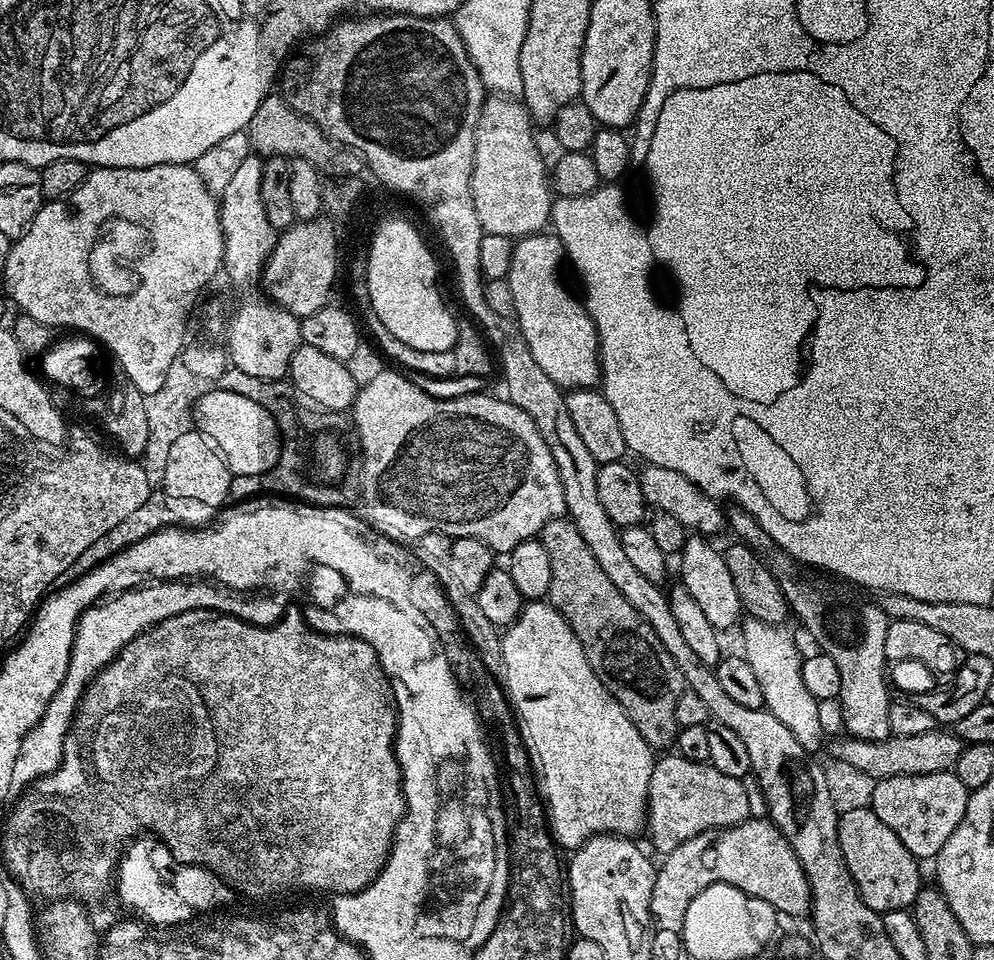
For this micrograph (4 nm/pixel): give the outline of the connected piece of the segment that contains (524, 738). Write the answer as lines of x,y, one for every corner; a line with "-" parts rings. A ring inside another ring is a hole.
528,602
520,610
520,617
512,624
507,625
506,631
500,637
500,646
502,648
502,662
504,663
504,675
502,677
502,687
507,695
508,703
512,705
513,713
520,730
520,739
526,746
528,757
532,763
532,772
536,776
536,786
540,790
540,799
546,805
548,813
548,822
552,839
556,841
561,849
575,850
581,848
591,836
627,836
636,838
645,831
646,821
648,819
648,791
650,790
650,774
654,763
653,749
638,734
636,727
630,722
630,718
618,706
618,702
608,693
606,686
594,674
590,662
586,662
586,654
566,618
557,608
552,607
547,602

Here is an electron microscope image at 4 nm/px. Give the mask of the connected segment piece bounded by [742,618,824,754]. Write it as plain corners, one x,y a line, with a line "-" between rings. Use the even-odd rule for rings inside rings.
748,618
743,624
742,655
750,662
750,670
754,670
754,678
761,680
765,705
772,711
774,718
778,718
778,722
782,722
782,726
786,726
786,730
790,730
790,734
798,738
798,742
808,753
816,754
820,748
820,739
824,736
824,724
820,721
821,705
812,697
810,690
802,686
801,657
791,656
784,644
776,644
772,648
772,636
768,633
771,631
762,630
762,625
757,620

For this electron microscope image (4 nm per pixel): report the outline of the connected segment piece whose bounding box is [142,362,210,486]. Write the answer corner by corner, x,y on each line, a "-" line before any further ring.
177,362
170,366
166,374
166,382
162,382
161,388
154,390
154,394
147,397
145,408
146,419
149,422
149,440
146,442
142,463
146,470
146,478
153,486
163,485
166,454
170,454
170,446
174,446
180,435
193,431
192,408
209,387
209,381
198,377
193,371
186,370
186,366

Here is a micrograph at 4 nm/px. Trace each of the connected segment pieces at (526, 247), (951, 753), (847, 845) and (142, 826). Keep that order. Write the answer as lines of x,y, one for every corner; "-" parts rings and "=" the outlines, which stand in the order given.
554,234
522,236
515,241
512,262
506,277
510,294
514,294
514,319
526,338
526,346
530,346
530,354
534,354
534,362
542,366
542,371
561,390
596,388
600,382
600,339
588,309
577,297
575,300
568,293
567,286
560,281
560,267
565,267
565,264
564,244
=
926,730
926,734
909,734
907,738
888,735
884,740
853,740
843,738
832,748
832,756
862,770
874,780
885,780
906,774
938,774
955,769
964,741
952,730
=
871,807
840,814
838,846
842,846
842,858
846,858
850,878
854,878
854,882
858,886
858,894
862,894
862,902
866,902
866,906
870,906
870,910
883,914
894,910
908,910
916,903
922,887
921,865
916,857
910,854
910,850
906,850
906,846
902,846
898,834
894,834
894,830
890,830
890,826
886,826
886,822
882,822
882,818
878,818
878,814
874,814
=
186,610
186,614
178,614
174,618
166,618
160,624
148,628
141,632
122,649
108,665
97,674
96,679
88,685
88,690
82,694
80,704
76,708
76,717
72,719
75,728
80,728
80,736
84,740
92,740
96,744
96,774
88,776
88,786
86,782
80,784
64,784
64,794
62,796
62,812
60,816
72,816
76,812
76,820
92,820
92,828
96,828
96,820
100,820
100,832
104,836
98,835
96,840
90,840
84,836
76,839
76,848
104,848
104,868
112,864
112,856
116,856
121,848
120,840
134,838
141,834
156,835
159,843
167,844
170,854
178,858
178,862
186,864
209,864
210,868
217,874
228,876
236,888
244,888
244,892
272,892
272,888
292,888
292,884
300,884
309,893
312,892
332,892
339,894
341,892
361,892
366,886
375,884
380,872
384,869
384,864
388,860
388,854
392,850
392,837
396,835
396,827
403,818
406,805
404,803
404,781
400,774
401,761
396,760
396,748
392,743
396,740
396,712
392,698
392,687
388,681
388,676
384,673
384,668
378,662
378,654
370,642
358,639
351,635
328,635
324,632
317,632
312,625
304,619
304,613
300,610
288,610
283,617
271,626
261,626
258,624
249,624
242,620
235,620
232,616
223,614
213,614
210,610

